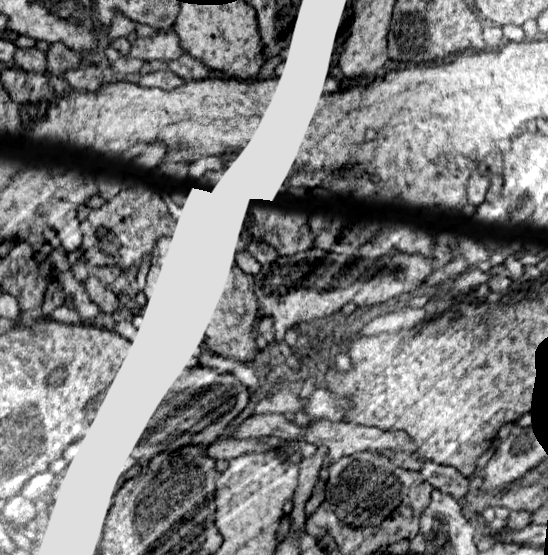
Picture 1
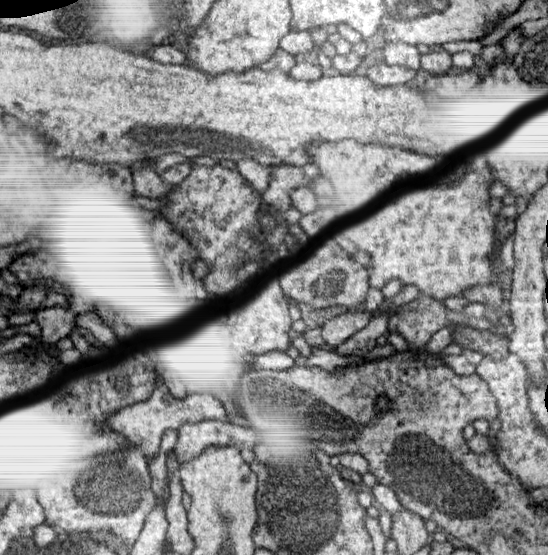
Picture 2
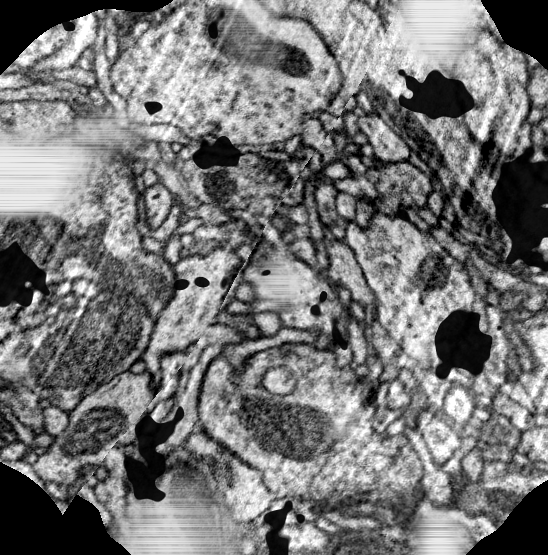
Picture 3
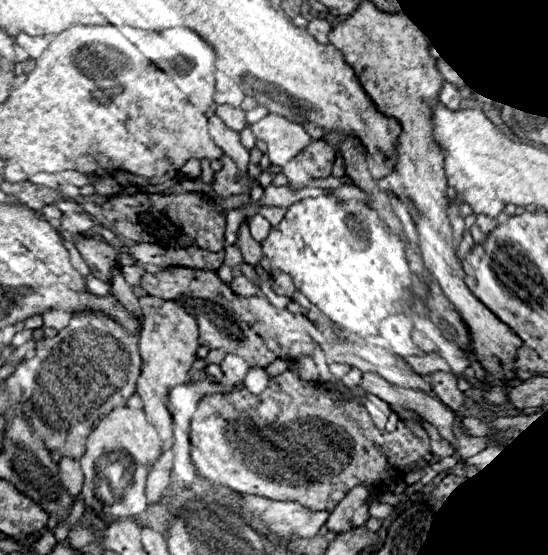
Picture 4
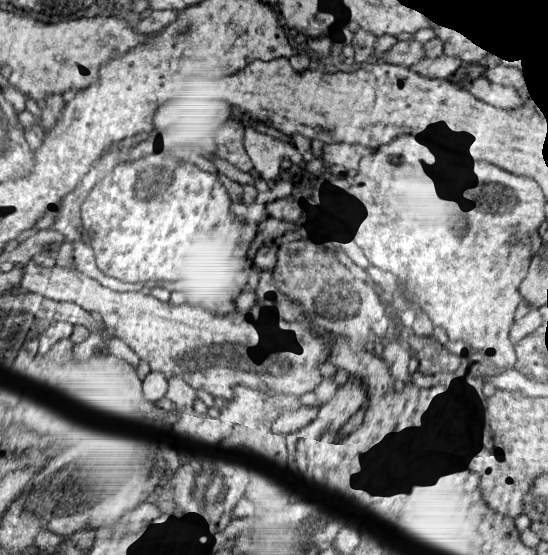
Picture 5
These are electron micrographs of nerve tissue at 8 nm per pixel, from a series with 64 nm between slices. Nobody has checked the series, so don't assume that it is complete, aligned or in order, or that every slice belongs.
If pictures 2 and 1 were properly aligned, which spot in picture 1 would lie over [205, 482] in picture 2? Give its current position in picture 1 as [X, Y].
[269, 492]

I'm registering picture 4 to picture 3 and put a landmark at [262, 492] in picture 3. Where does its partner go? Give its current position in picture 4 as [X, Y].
[308, 515]

